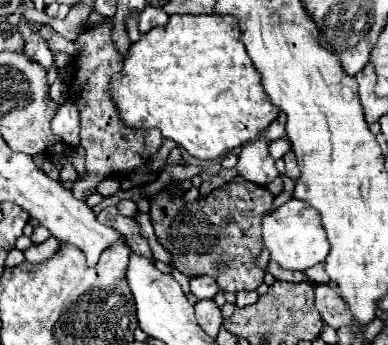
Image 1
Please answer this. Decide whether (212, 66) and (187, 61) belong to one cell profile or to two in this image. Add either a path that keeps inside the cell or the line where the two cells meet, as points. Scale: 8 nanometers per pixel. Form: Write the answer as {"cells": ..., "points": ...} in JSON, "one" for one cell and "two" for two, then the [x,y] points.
{"cells":"one","points":[[200,61]]}

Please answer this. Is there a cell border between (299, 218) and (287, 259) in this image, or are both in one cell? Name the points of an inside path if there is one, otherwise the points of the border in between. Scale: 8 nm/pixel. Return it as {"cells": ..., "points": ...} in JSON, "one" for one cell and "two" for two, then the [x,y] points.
{"cells":"one","points":[[298,239]]}

